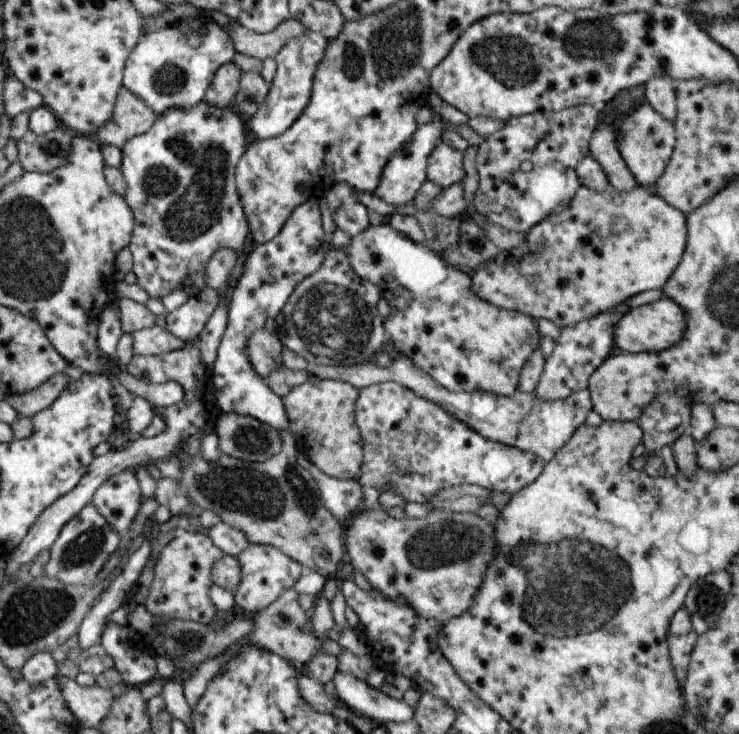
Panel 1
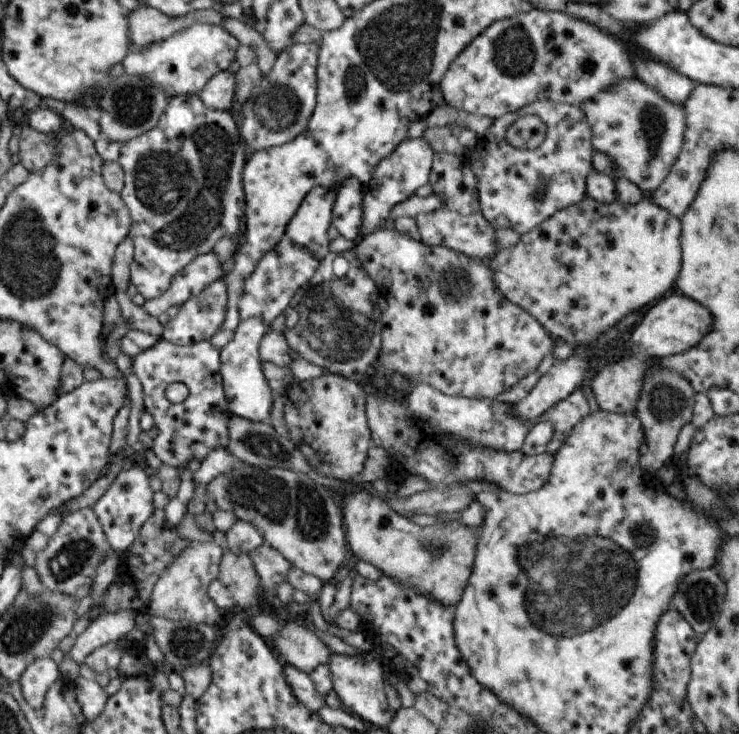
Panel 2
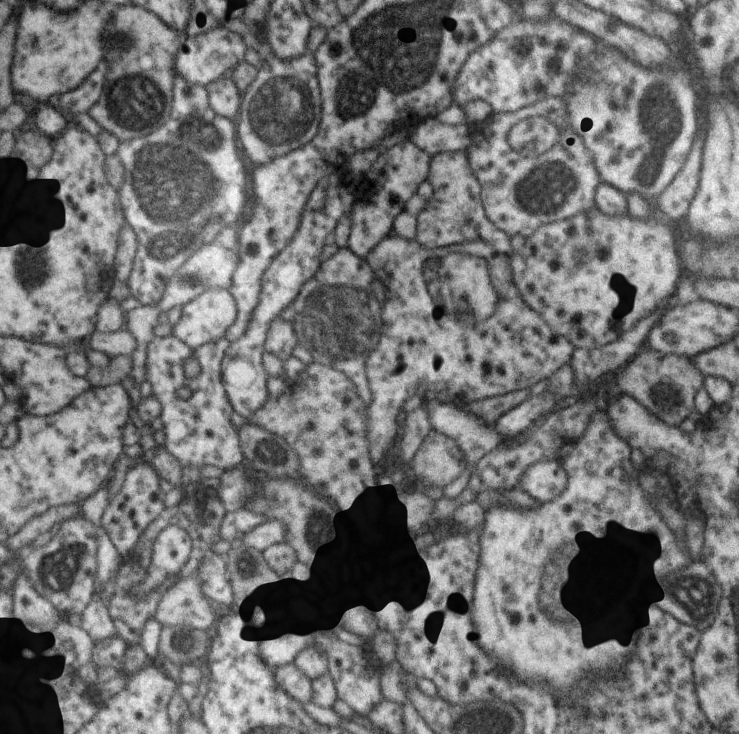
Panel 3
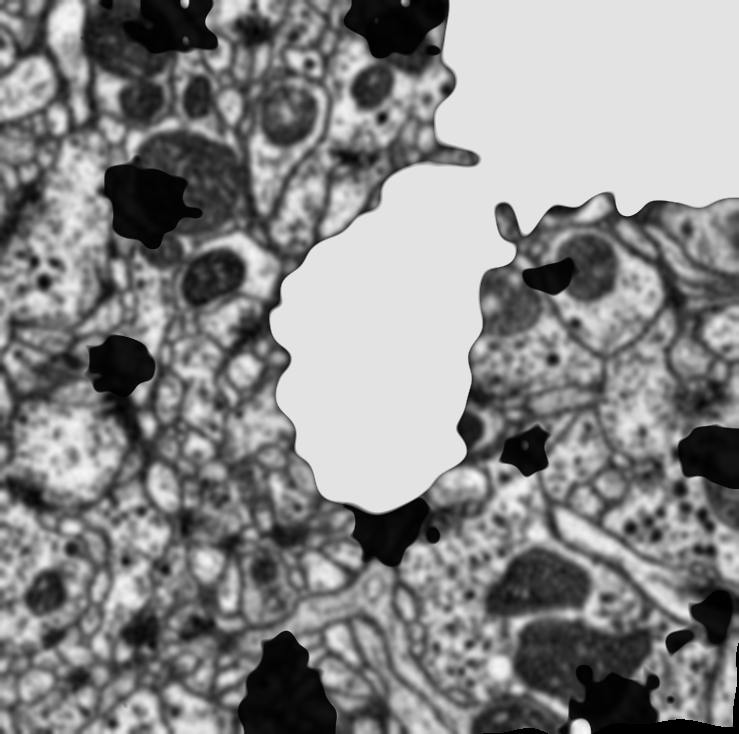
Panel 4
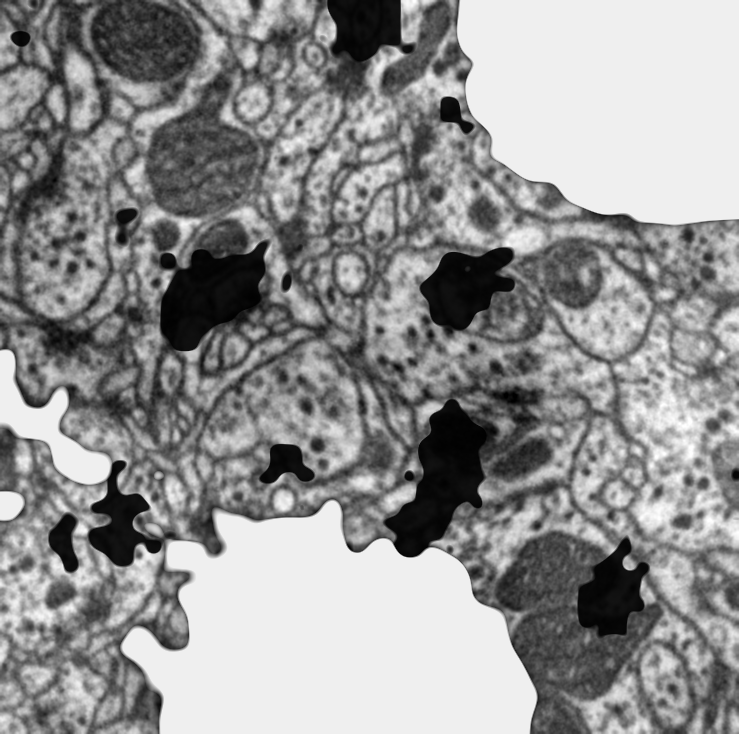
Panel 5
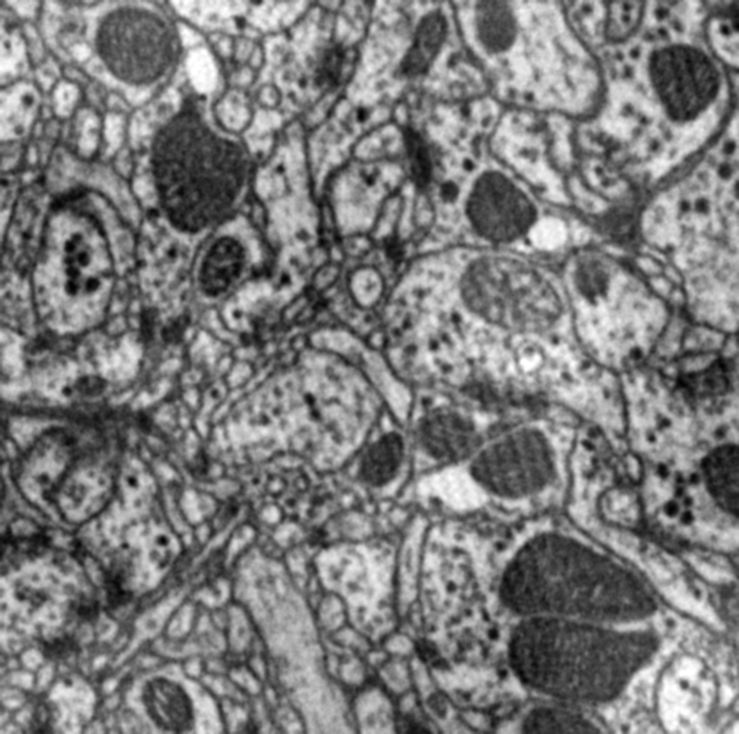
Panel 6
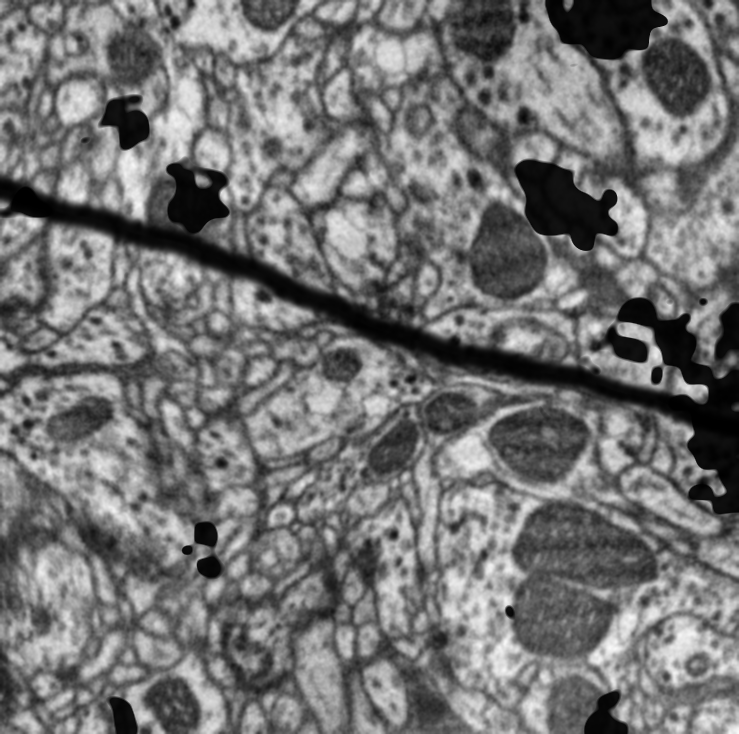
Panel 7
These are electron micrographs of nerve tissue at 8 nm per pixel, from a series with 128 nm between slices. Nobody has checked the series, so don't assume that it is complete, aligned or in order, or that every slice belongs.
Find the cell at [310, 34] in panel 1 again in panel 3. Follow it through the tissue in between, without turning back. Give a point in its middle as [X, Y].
[282, 111]

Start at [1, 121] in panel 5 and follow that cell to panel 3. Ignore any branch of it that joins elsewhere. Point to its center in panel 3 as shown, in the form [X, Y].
[55, 52]

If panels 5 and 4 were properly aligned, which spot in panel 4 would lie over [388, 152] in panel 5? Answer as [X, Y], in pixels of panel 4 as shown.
[384, 152]

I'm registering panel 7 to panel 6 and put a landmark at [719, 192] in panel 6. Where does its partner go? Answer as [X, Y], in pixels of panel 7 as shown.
[713, 208]

